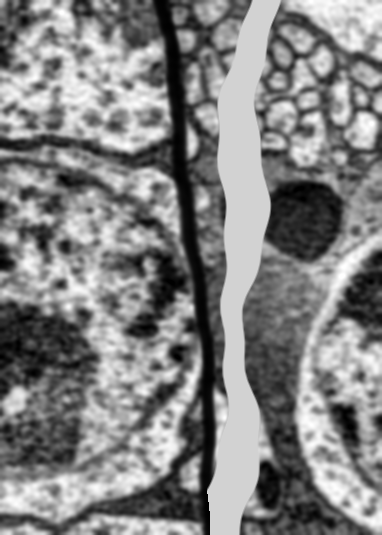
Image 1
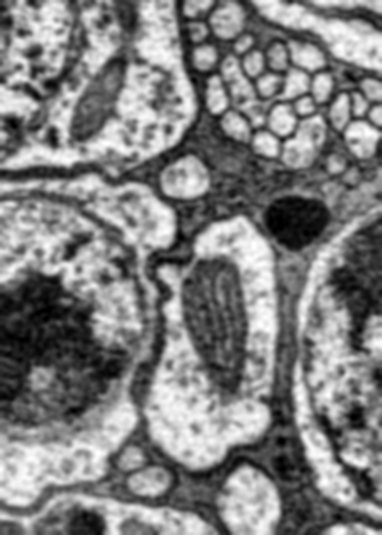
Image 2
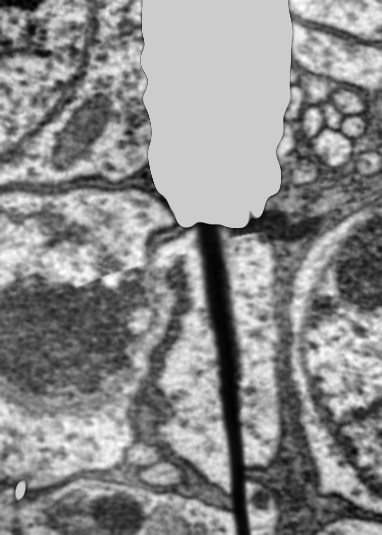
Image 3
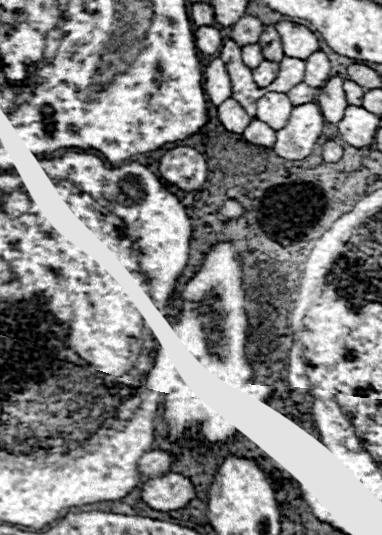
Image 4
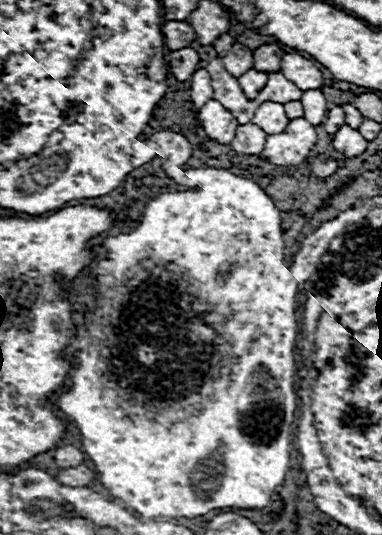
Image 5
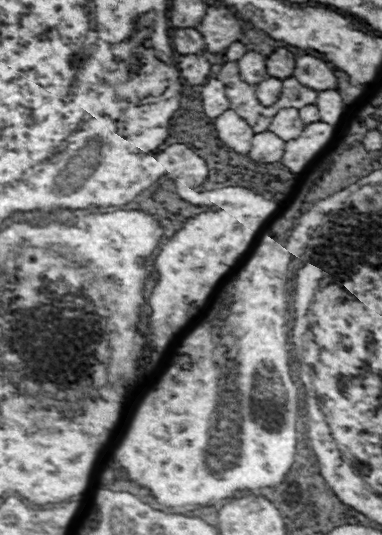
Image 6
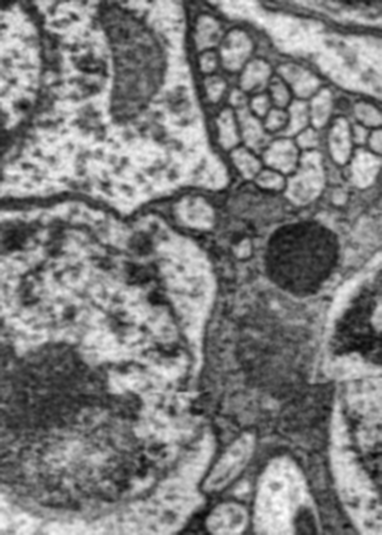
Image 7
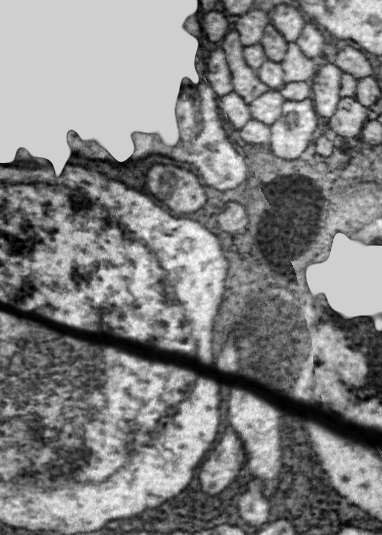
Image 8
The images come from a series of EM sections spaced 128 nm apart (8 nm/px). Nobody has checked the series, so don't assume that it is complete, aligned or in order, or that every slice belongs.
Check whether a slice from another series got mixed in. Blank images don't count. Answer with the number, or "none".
none

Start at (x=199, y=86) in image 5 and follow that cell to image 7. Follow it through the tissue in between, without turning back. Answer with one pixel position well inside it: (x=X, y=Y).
(x=228, y=137)

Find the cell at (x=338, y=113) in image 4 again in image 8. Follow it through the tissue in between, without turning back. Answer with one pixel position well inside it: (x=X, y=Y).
(x=326, y=85)

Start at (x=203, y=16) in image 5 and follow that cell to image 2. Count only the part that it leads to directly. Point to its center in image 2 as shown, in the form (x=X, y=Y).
(x=229, y=19)

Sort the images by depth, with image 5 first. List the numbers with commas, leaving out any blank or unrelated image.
5, 6, 3, 2, 4, 7, 1, 8

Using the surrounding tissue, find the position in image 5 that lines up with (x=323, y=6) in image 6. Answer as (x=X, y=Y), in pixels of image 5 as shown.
(x=315, y=2)

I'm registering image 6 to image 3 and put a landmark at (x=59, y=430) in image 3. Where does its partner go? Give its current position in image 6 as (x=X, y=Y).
(x=64, y=454)

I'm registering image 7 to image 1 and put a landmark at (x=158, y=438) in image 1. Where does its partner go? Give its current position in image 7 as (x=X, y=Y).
(x=198, y=486)

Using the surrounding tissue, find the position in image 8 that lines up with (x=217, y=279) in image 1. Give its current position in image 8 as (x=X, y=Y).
(x=244, y=307)

